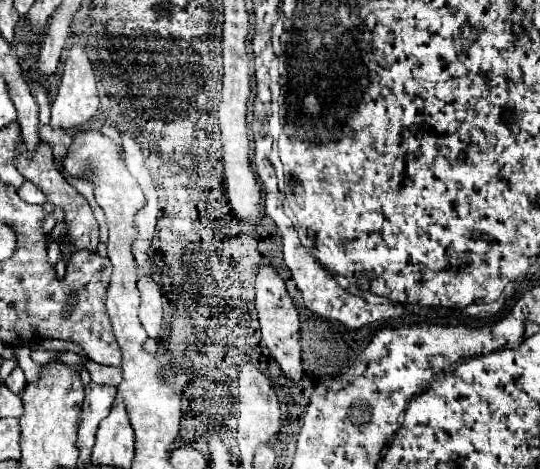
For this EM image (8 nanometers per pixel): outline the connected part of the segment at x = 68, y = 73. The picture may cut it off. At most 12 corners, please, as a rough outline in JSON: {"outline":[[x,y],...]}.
{"outline":[[83,45],[67,53],[51,125],[79,129],[99,105]]}

